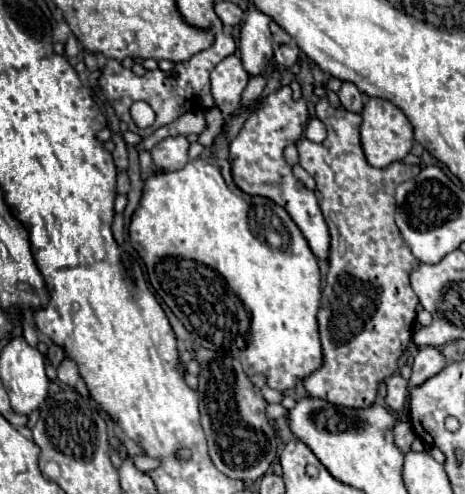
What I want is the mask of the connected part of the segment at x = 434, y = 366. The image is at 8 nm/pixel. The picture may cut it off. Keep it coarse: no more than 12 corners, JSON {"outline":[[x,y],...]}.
{"outline":[[422,347],[414,357],[408,393],[446,367],[436,347]]}

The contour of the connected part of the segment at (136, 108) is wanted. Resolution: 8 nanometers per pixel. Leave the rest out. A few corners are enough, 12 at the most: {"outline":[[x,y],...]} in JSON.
{"outline":[[143,101],[130,108],[134,122],[140,128],[155,121],[152,108]]}

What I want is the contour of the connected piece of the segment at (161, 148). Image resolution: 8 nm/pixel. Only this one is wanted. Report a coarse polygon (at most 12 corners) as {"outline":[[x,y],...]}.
{"outline":[[166,137],[152,149],[158,169],[176,171],[188,163],[188,139]]}

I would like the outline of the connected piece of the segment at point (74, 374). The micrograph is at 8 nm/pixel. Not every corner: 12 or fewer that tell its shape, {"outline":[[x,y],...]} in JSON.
{"outline":[[64,359],[58,367],[58,379],[74,389],[80,379],[76,363]]}

